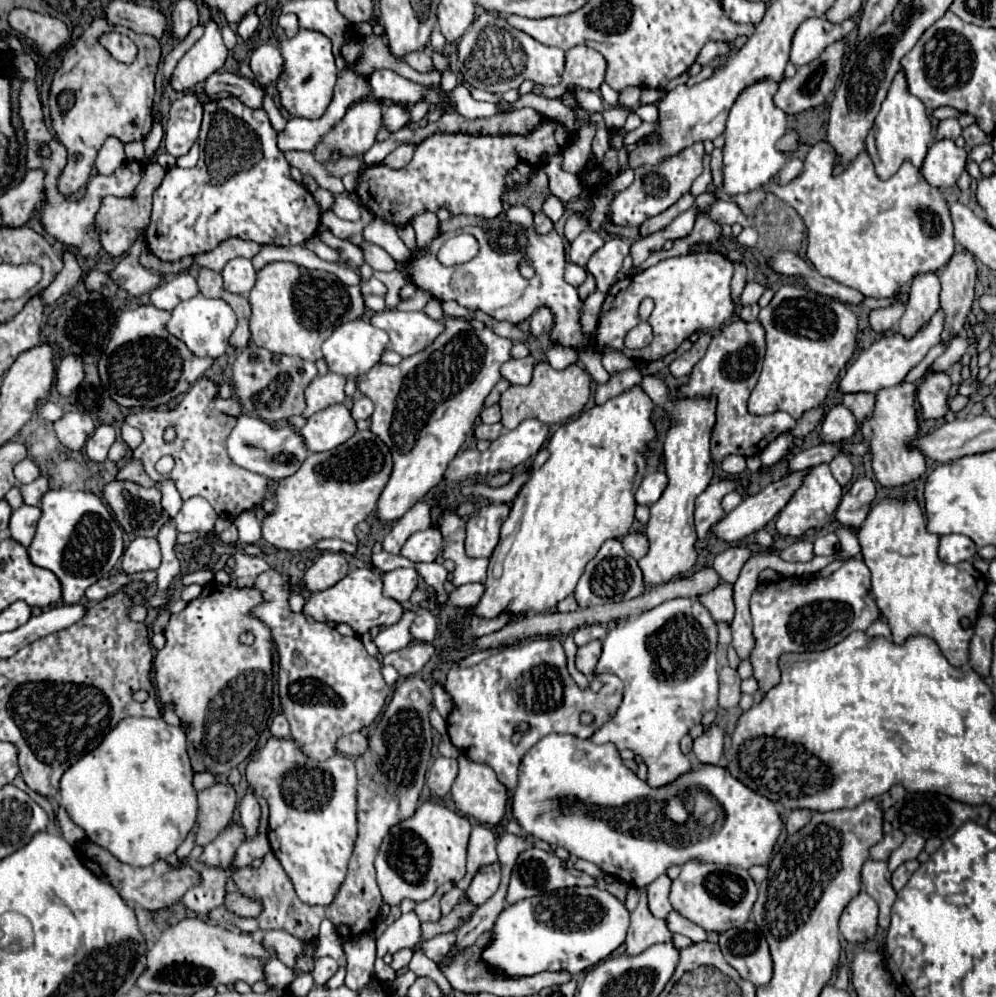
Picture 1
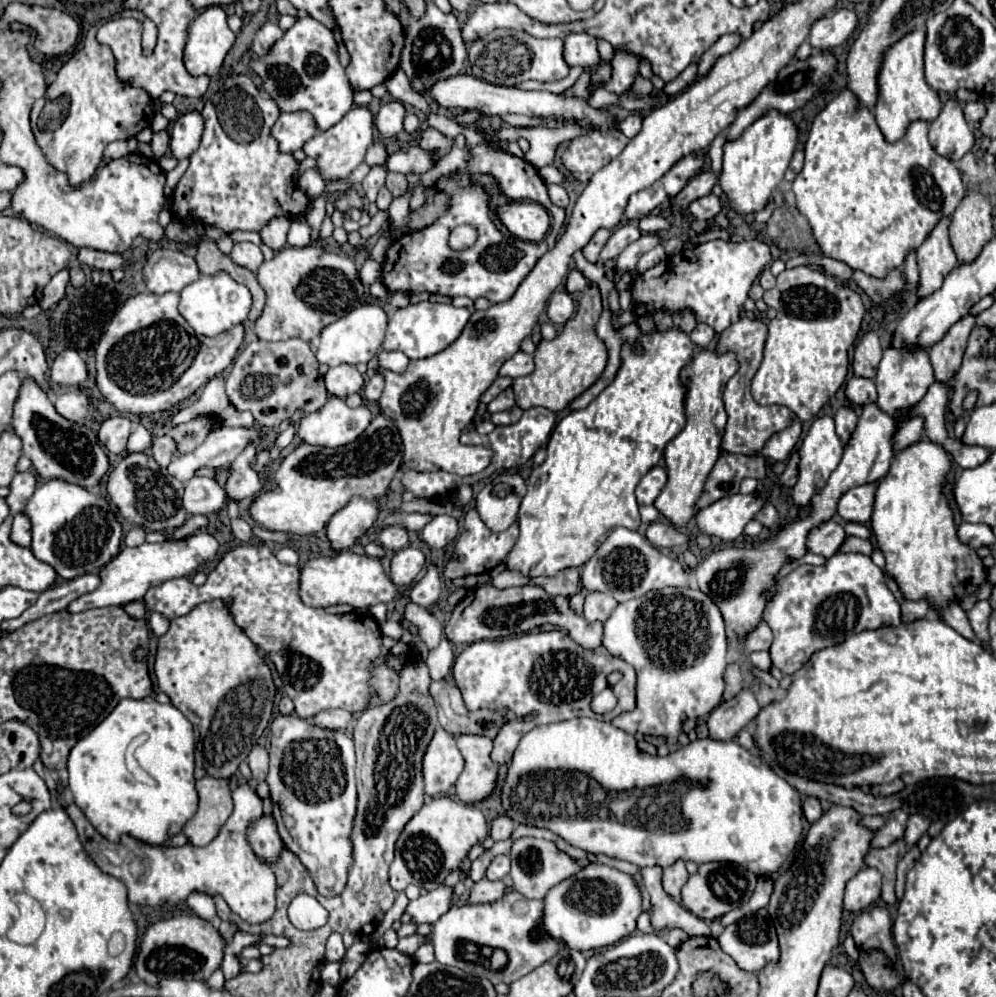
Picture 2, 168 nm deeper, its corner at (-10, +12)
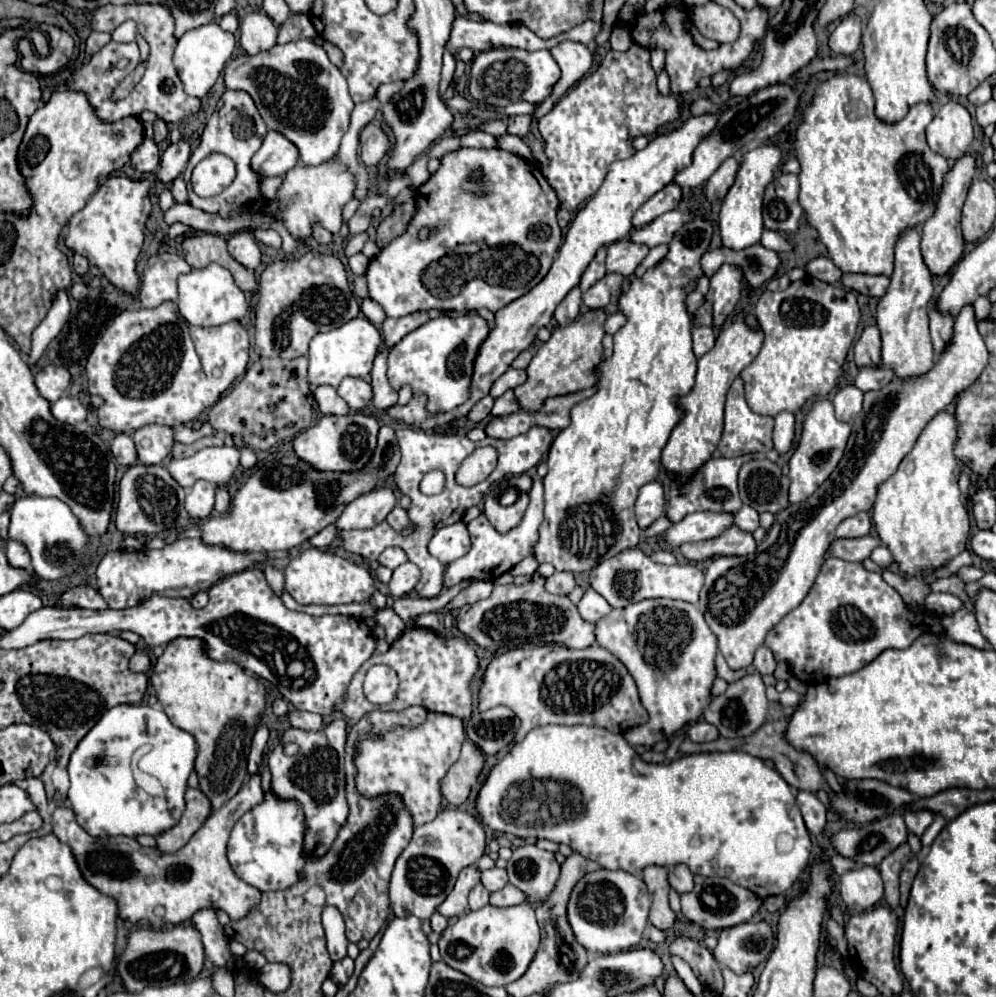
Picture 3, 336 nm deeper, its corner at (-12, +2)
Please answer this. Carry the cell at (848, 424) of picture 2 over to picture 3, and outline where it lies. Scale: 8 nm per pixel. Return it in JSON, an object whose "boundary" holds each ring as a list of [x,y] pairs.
{"boundary":[[[842,381],[832,397],[834,409],[836,409],[836,417],[840,421],[850,421],[854,415],[860,413],[862,407],[862,397],[864,393],[854,385],[854,383],[846,383]]]}

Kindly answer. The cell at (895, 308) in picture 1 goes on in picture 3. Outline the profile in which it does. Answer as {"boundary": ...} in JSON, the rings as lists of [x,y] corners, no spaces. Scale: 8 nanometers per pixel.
{"boundary":[[[844,273],[842,285],[848,289],[856,289],[858,293],[870,297],[882,297],[890,279],[886,275],[866,275],[866,273]]]}

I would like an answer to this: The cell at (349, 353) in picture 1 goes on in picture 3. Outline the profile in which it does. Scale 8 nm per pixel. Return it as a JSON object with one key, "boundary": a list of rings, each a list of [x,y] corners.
{"boundary":[[[362,315],[344,323],[338,329],[314,335],[310,343],[310,351],[308,351],[308,361],[310,361],[308,383],[314,387],[318,385],[338,387],[344,377],[366,377],[372,369],[372,361],[380,345],[382,345],[380,331]]]}

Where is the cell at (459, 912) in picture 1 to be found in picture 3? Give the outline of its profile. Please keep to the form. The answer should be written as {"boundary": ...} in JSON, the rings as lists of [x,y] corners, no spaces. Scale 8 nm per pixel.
{"boundary":[[[506,885],[500,891],[490,893],[490,903],[496,907],[510,907],[510,905],[520,905],[520,903],[528,903],[528,895],[524,895],[518,887]]]}

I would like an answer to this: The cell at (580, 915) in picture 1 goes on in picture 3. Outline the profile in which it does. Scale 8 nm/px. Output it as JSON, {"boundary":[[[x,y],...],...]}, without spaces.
{"boundary":[[[598,869],[586,873],[574,887],[568,903],[568,921],[582,947],[590,953],[616,953],[636,947],[648,923],[650,895],[646,883],[628,871]]]}

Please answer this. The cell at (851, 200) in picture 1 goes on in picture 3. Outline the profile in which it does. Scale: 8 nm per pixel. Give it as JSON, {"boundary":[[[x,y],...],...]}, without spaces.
{"boundary":[[[834,75],[826,81],[820,83],[820,87],[814,93],[812,103],[802,111],[802,123],[796,129],[796,141],[794,141],[794,151],[796,151],[796,159],[800,163],[800,173],[798,173],[798,181],[800,181],[800,205],[804,207],[806,215],[808,215],[808,223],[812,227],[818,229],[820,233],[820,241],[828,247],[828,253],[834,261],[834,265],[838,269],[842,269],[844,273],[870,273],[870,275],[892,275],[892,267],[894,267],[894,245],[898,235],[906,229],[906,227],[914,227],[914,225],[922,225],[926,219],[930,219],[936,211],[936,201],[938,201],[938,193],[942,191],[942,181],[944,181],[944,173],[948,171],[948,159],[944,159],[942,155],[934,153],[928,143],[926,143],[926,127],[934,117],[934,105],[932,103],[916,103],[914,107],[910,107],[908,115],[896,123],[884,123],[874,115],[874,97],[870,91],[870,85],[864,77],[860,75]]]}

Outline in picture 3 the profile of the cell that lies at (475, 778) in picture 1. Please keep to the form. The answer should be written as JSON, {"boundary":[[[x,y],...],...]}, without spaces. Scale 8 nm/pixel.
{"boundary":[[[466,739],[458,761],[448,769],[448,773],[440,783],[440,791],[444,799],[452,805],[464,803],[482,771],[482,765],[484,765],[484,757],[480,749],[470,739]]]}

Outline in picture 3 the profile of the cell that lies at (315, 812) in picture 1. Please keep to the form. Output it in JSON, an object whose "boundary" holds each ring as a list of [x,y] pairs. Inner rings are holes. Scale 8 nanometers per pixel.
{"boundary":[[[344,719],[332,721],[318,731],[302,731],[302,729],[290,727],[288,731],[284,731],[282,741],[274,747],[274,751],[270,753],[270,759],[268,759],[268,765],[272,771],[272,791],[282,799],[296,799],[302,803],[306,825],[308,825],[308,831],[304,837],[304,851],[308,855],[322,857],[330,849],[332,841],[338,835],[338,829],[344,825],[344,821],[348,817],[348,803],[344,797],[344,785],[346,785],[344,783],[344,745],[346,745],[346,721]],[[288,743],[300,745],[300,751],[294,757],[286,757],[282,751],[284,745],[288,745]]]}

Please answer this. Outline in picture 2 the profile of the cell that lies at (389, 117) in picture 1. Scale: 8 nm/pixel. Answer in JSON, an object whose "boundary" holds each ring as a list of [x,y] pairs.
{"boundary":[[[390,101],[390,103],[382,105],[380,111],[376,113],[376,119],[374,119],[378,135],[382,139],[396,137],[402,131],[404,115],[406,115],[406,109],[404,109],[404,105],[400,101]]]}

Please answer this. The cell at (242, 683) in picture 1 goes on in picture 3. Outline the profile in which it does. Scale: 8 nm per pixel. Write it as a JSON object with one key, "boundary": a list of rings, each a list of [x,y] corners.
{"boundary":[[[174,639],[156,659],[150,675],[156,697],[168,719],[194,735],[198,743],[196,773],[212,809],[220,809],[244,783],[250,741],[264,711],[264,685],[236,663],[218,663],[206,657],[198,639]]]}

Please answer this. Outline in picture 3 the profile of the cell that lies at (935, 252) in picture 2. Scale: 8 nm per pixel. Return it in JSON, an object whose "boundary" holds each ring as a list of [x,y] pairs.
{"boundary":[[[964,153],[960,159],[956,159],[948,173],[944,175],[944,183],[942,183],[942,193],[940,199],[936,203],[936,211],[934,215],[922,225],[922,255],[924,255],[924,263],[928,265],[928,269],[934,275],[944,275],[952,269],[952,265],[956,261],[960,261],[962,251],[964,251],[964,237],[960,231],[960,215],[962,215],[962,205],[968,193],[970,183],[976,177],[976,157],[972,153]]]}

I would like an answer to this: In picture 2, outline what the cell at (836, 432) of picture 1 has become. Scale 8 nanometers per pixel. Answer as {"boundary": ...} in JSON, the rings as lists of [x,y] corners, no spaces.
{"boundary":[[[852,377],[846,383],[846,399],[856,409],[860,409],[862,405],[868,405],[870,401],[876,401],[874,381],[872,379],[864,379],[864,377]]]}

